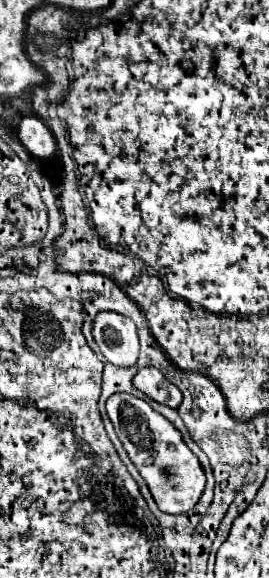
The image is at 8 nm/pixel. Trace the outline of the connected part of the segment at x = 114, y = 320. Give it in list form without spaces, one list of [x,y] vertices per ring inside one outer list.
[[[102,311],[94,321],[94,339],[102,355],[116,367],[134,367],[138,359],[136,325],[112,311]]]

